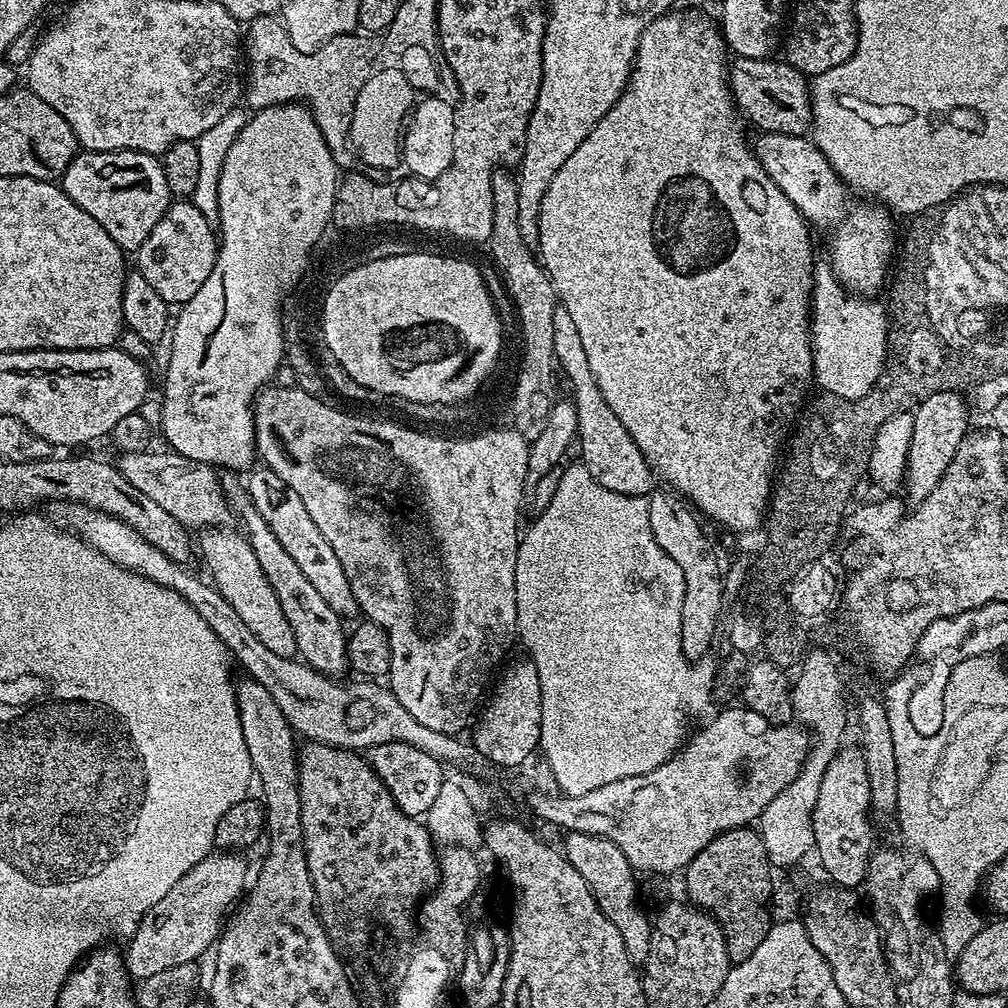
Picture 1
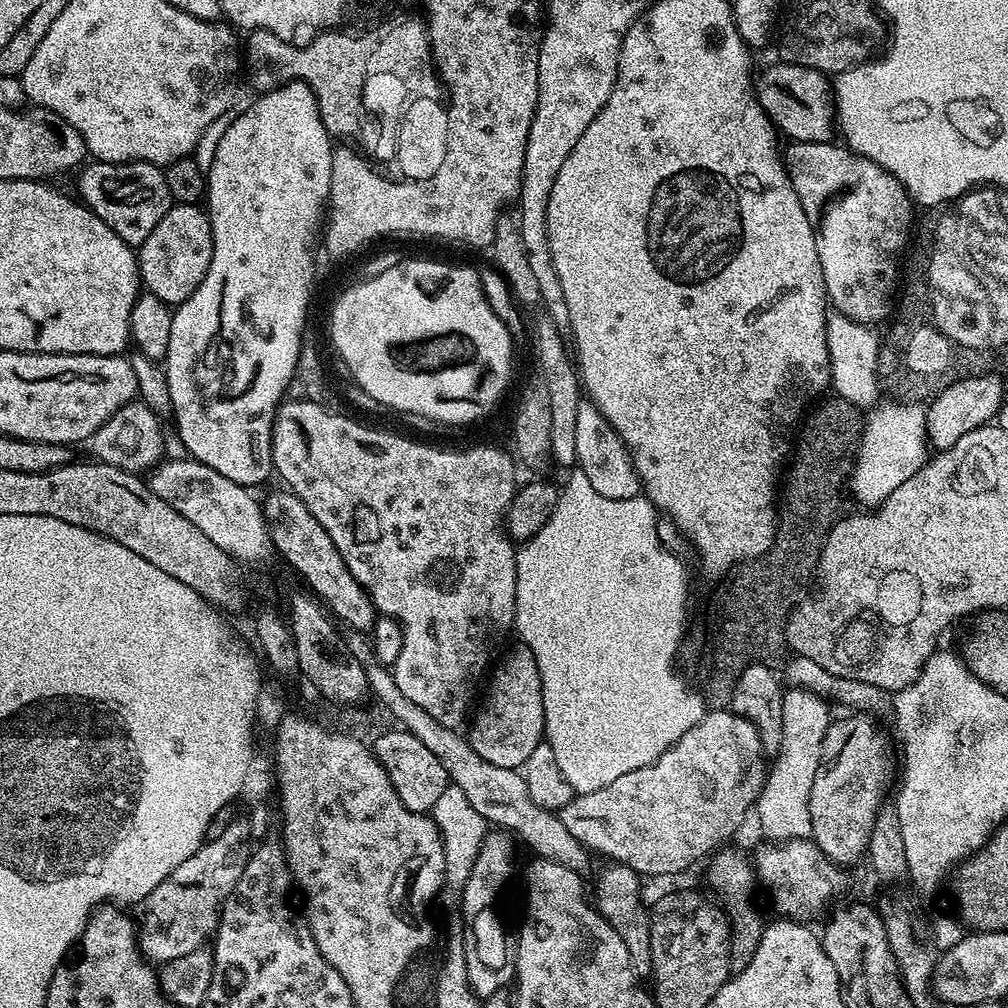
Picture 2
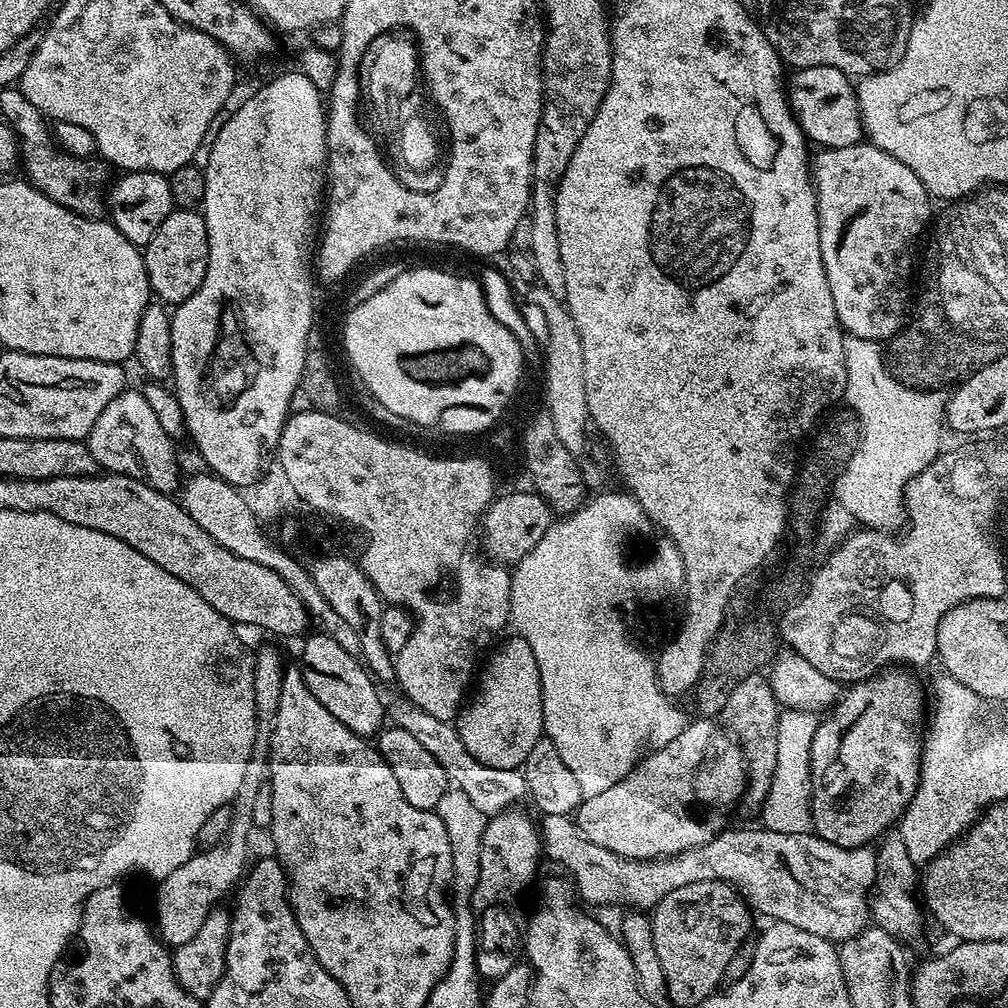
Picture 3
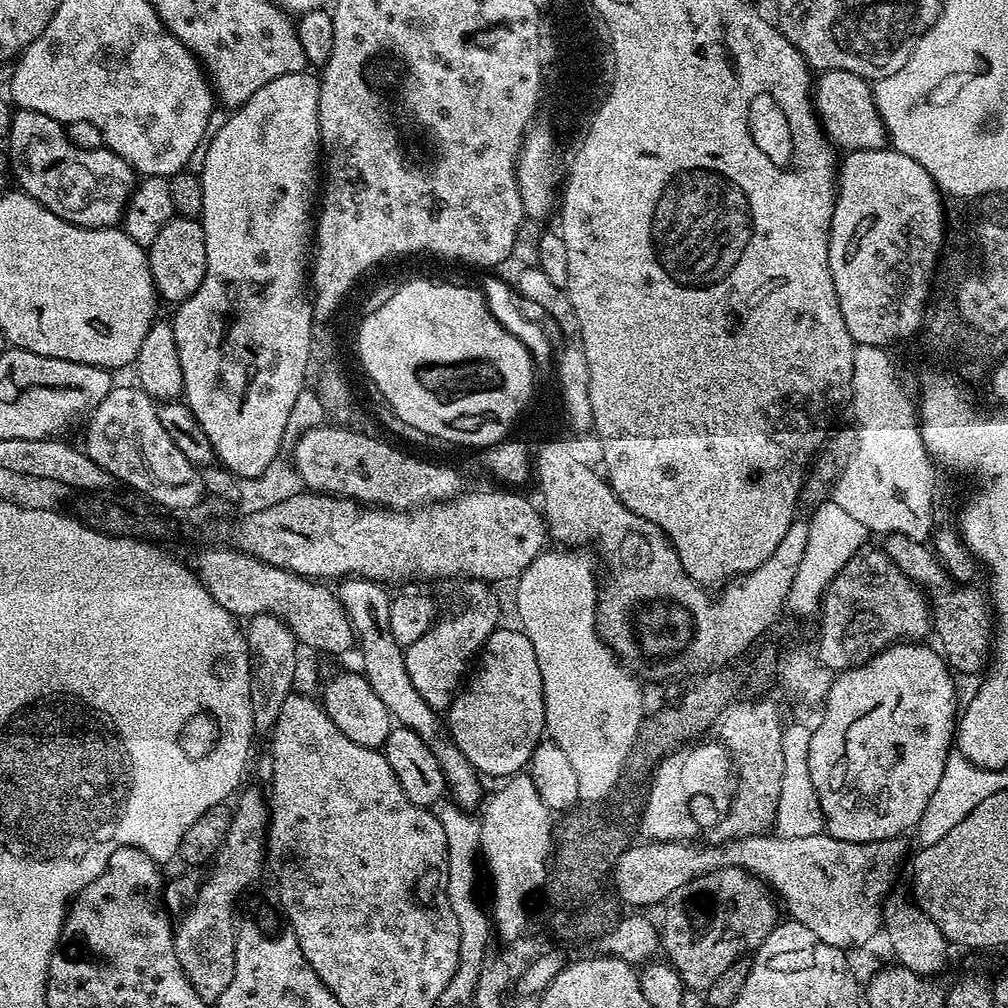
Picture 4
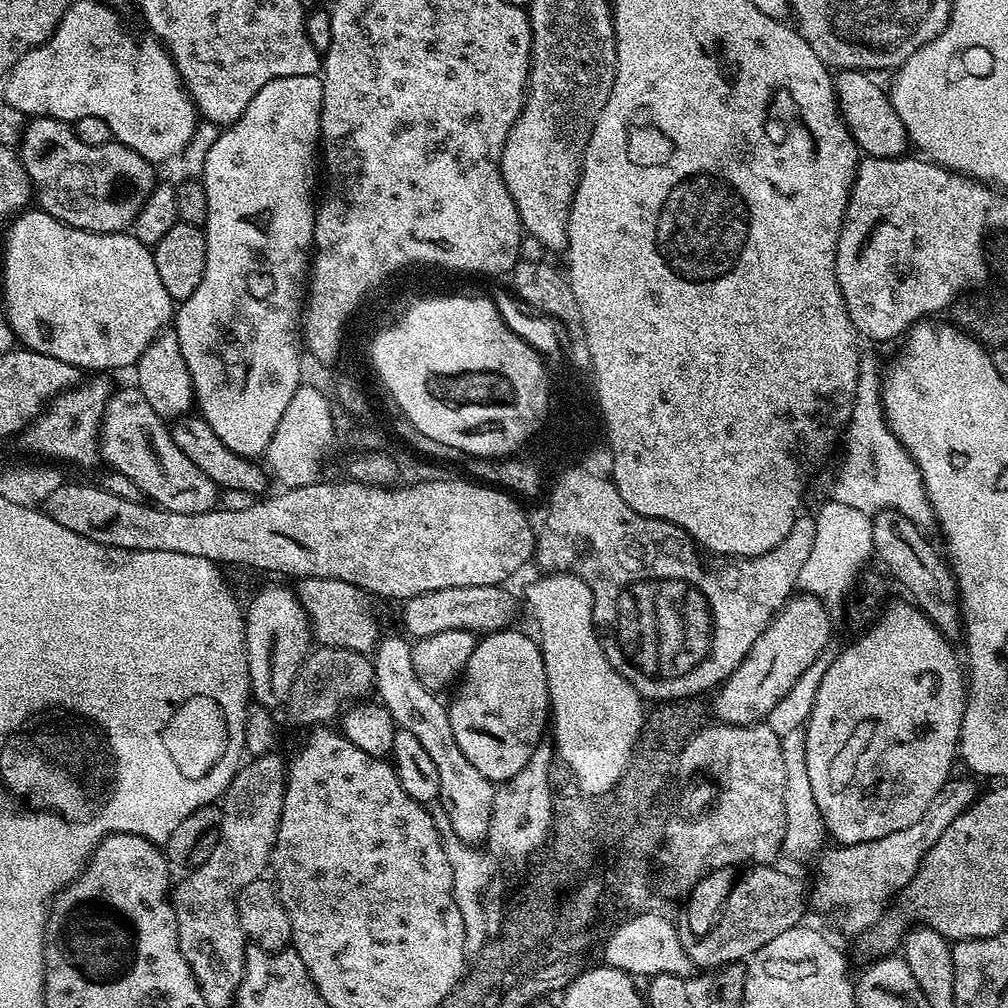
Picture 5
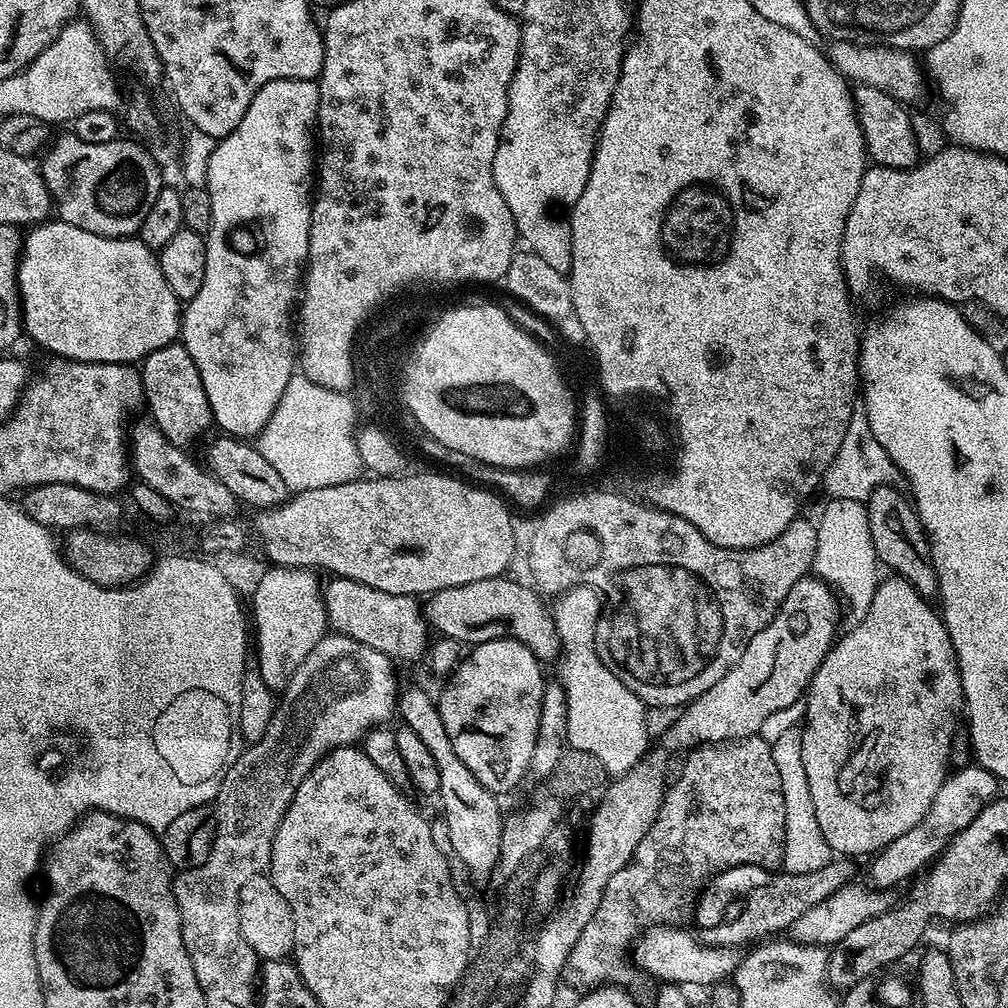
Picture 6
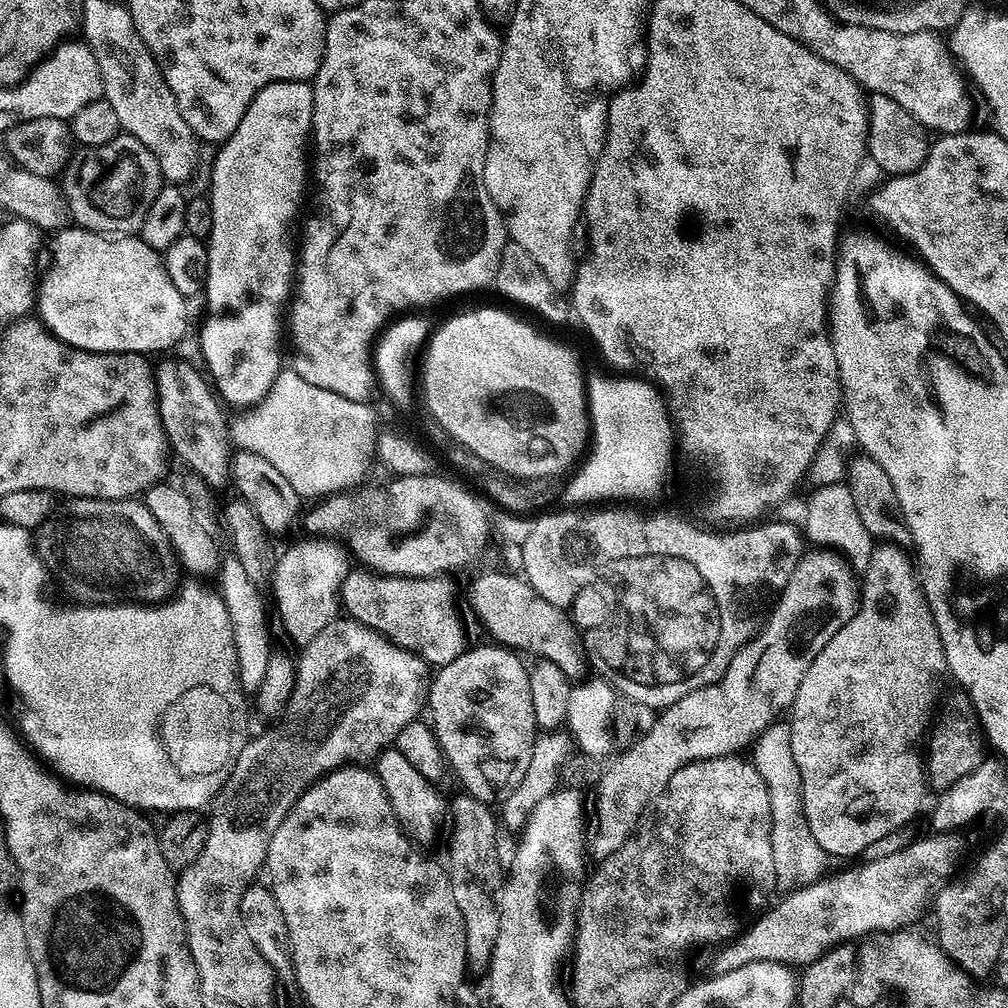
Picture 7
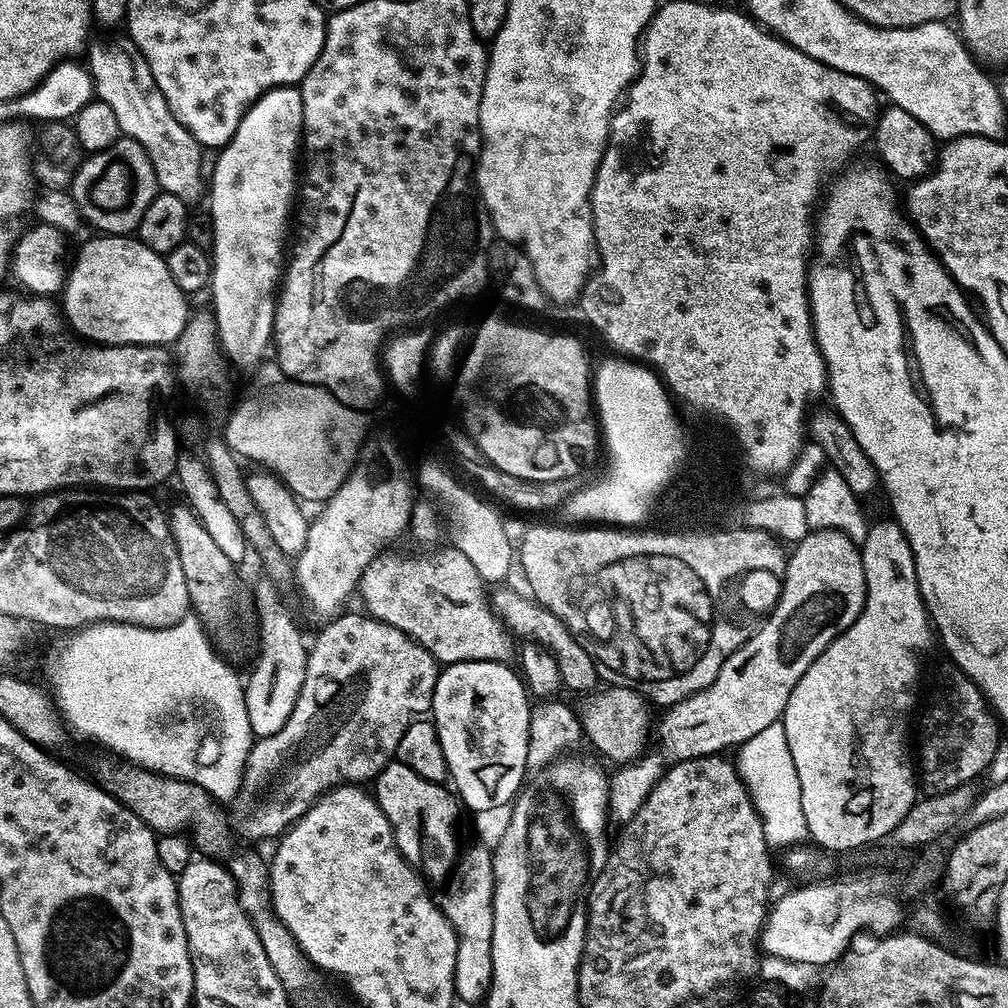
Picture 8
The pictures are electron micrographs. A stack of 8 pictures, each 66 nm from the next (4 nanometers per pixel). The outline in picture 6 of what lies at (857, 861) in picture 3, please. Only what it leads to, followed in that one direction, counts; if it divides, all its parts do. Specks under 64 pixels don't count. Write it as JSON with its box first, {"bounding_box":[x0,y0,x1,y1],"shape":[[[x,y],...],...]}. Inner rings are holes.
{"bounding_box":[871,762,998,890],"shape":[[[969,762],[965,768],[960,768],[945,776],[938,794],[934,794],[934,802],[930,802],[930,810],[926,810],[926,818],[918,822],[902,838],[894,838],[894,842],[887,844],[871,857],[871,883],[879,889],[888,890],[888,887],[909,880],[922,869],[931,865],[932,861],[943,852],[949,841],[953,840],[992,800],[997,799],[998,781],[996,776],[981,768],[975,762]],[[920,868],[920,869],[919,869]]]}

